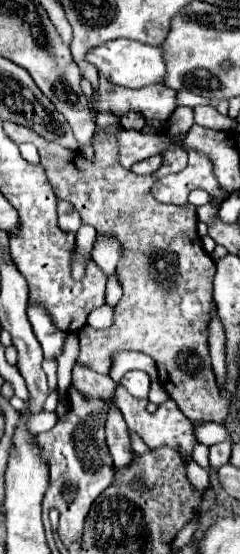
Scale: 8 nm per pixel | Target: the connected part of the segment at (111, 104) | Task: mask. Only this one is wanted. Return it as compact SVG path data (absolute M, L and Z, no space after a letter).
M100 74L100 90L96 108L100 112L112 112L116 116L126 114L128 110L138 110L144 118L168 120L176 110L176 92L164 84L152 84L148 88L130 90L116 86L106 76Z

